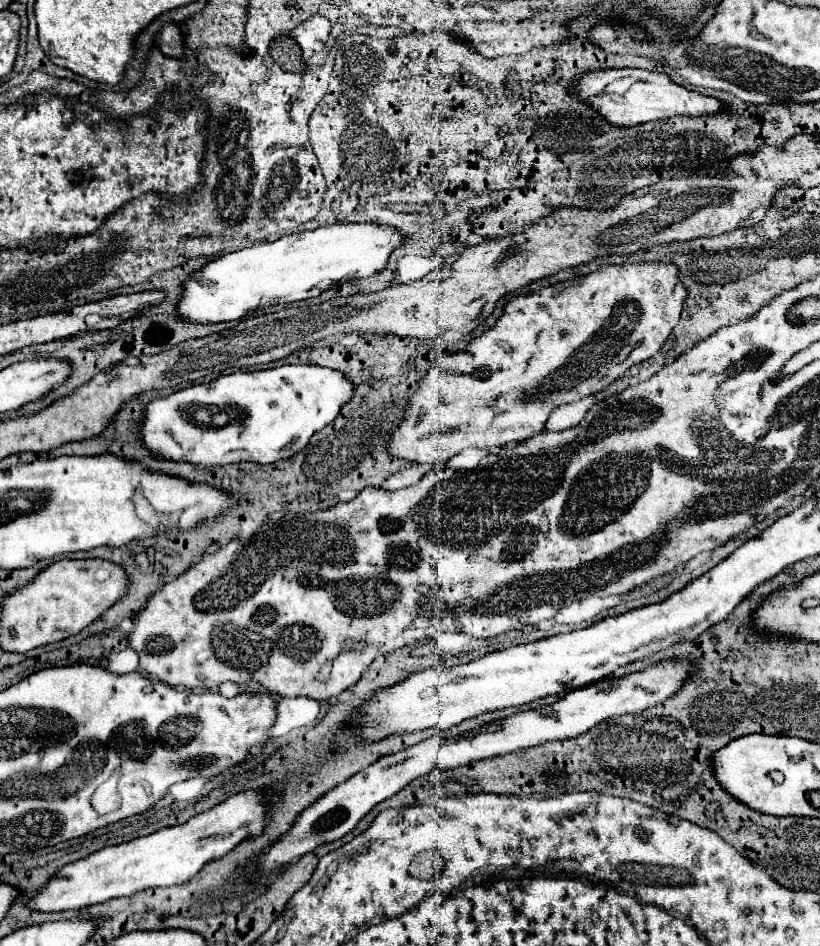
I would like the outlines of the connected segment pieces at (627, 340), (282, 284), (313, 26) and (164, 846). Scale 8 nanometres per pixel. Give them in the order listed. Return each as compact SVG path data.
M649 261L649 263L623 263L623 265L601 265L597 271L583 275L583 277L575 277L569 281L561 281L549 287L539 287L527 295L519 295L513 297L505 309L503 315L479 337L471 339L463 349L459 349L453 355L445 355L445 357L437 357L433 361L433 367L429 369L429 373L419 381L419 387L415 389L415 393L409 399L409 405L403 413L401 423L391 431L389 441L387 441L387 451L393 457L401 457L419 465L443 465L447 463L451 457L459 455L463 449L473 447L473 449L491 449L491 447L501 447L507 443L515 443L515 441L523 441L529 437L539 435L545 429L547 417L549 413L565 403L573 403L579 401L587 395L593 395L601 389L605 389L607 385L611 385L615 379L619 379L629 367L647 361L649 357L653 357L661 345L665 343L665 339L669 337L669 333L673 331L673 327L679 323L679 315L683 311L687 299L687 287L681 283L679 279L679 269L675 263L661 263L661 261Z
M335 223L331 227L317 227L315 231L301 231L301 233L285 235L273 243L257 243L241 251L225 253L217 257L215 261L209 261L207 265L203 265L199 271L193 271L183 283L183 291L179 295L175 313L177 317L189 323L213 325L213 323L227 323L233 319L243 319L251 315L255 309L311 299L311 297L321 295L331 285L351 281L351 279L371 277L373 273L385 269L389 255L401 243L403 243L403 235L395 227L373 225L373 223L363 223L363 225Z
M313 15L311 19L307 19L305 23L293 29L293 39L299 43L299 47L305 53L317 53L325 47L329 39L329 31L331 31L329 21L321 15Z
M243 791L243 793L237 793L237 795L229 797L227 801L219 803L219 805L215 805L213 809L191 817L183 825L165 827L165 829L159 829L159 831L155 831L155 833L151 833L147 837L133 839L129 843L103 847L103 849L99 849L99 851L95 851L95 853L91 853L91 855L75 861L75 863L63 865L57 871L57 875L53 875L53 879L49 879L49 883L45 883L35 895L31 895L25 901L25 905L31 911L43 911L43 913L67 911L67 909L83 909L87 905L103 903L103 901L109 901L113 897L125 897L127 893L137 893L137 891L151 889L151 887L169 887L169 885L175 885L175 883L185 883L205 863L227 855L237 843L241 843L249 835L257 835L257 833L263 831L263 827L265 827L267 799L271 799L271 795L265 795L261 791Z

